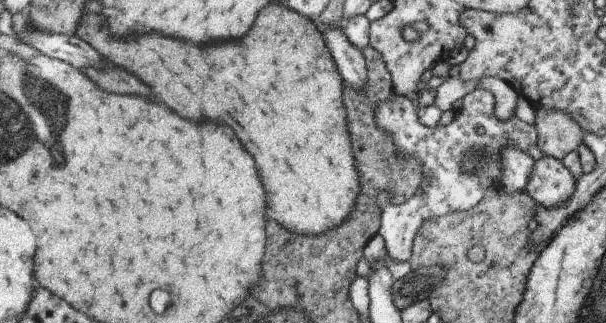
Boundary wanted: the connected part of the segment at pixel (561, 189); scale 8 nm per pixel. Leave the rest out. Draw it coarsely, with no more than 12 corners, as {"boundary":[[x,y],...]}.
{"boundary":[[557,158],[533,160],[525,194],[559,208],[575,190],[575,172]]}

